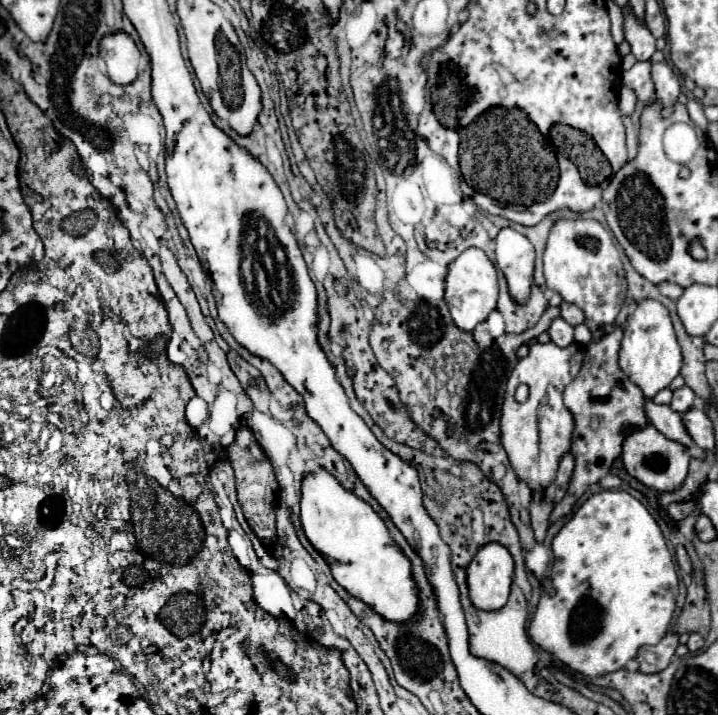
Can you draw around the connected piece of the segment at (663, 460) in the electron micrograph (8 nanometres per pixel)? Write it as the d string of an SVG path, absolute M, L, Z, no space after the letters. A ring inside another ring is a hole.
M649 425L649 427L639 429L639 431L631 429L625 435L621 459L623 459L623 465L625 465L629 475L633 475L643 485L647 485L659 493L667 493L667 491L677 491L683 485L687 471L689 471L691 455L687 455L687 447L683 447L677 441L667 439L653 425Z

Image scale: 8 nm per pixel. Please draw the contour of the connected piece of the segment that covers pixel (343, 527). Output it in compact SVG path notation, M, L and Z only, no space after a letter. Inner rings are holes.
M323 467L307 471L301 479L301 527L309 543L327 561L335 581L353 597L375 607L375 611L379 611L379 615L383 615L387 621L403 623L415 617L419 597L415 591L415 581L411 579L411 563L399 551L399 545L389 537L389 529L385 527L383 519L371 509L371 505L353 495L351 491L343 489L341 483Z

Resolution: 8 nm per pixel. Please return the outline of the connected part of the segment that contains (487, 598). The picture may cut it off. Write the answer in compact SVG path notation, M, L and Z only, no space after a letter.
M499 543L483 545L467 567L469 599L477 609L495 611L507 603L513 577L513 559Z

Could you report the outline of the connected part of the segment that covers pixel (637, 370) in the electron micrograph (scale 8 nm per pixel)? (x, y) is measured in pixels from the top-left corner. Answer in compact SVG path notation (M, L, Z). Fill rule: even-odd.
M645 299L637 303L633 315L629 315L625 325L625 335L619 351L619 365L625 375L645 393L647 399L655 397L661 389L669 387L669 383L679 375L683 357L681 349L669 319L669 311L653 299Z

